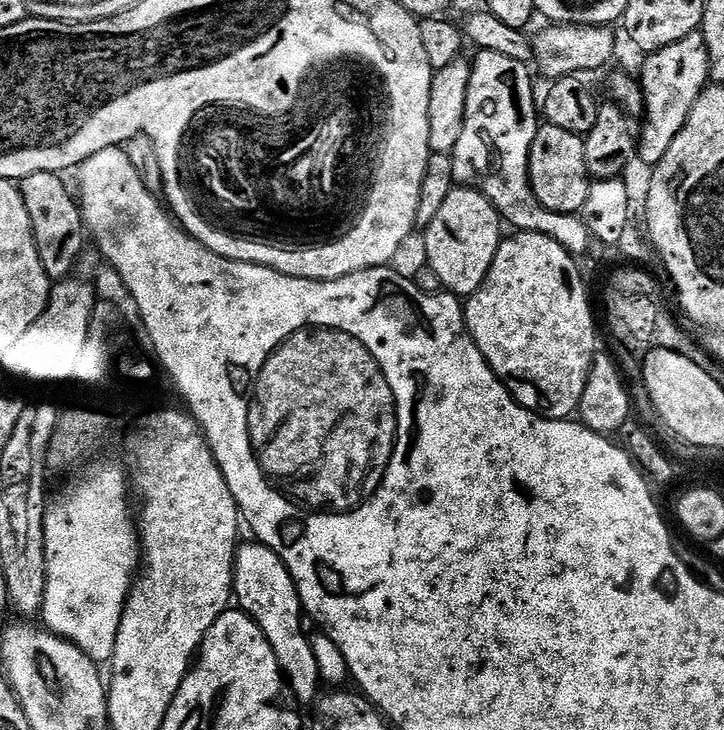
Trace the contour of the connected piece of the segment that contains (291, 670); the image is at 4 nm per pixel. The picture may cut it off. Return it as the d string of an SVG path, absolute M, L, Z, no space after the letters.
M264 544L259 548L248 548L248 552L244 552L244 564L240 564L240 597L235 603L238 604L241 600L244 600L244 605L239 607L239 611L256 622L265 632L281 664L291 695L296 695L304 704L312 703L316 691L322 687L319 670L321 657L312 649L311 642L304 637L304 628L300 625L300 595L288 567L277 552Z

